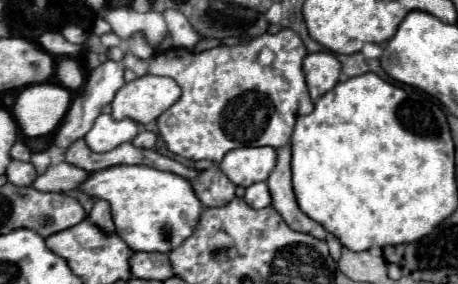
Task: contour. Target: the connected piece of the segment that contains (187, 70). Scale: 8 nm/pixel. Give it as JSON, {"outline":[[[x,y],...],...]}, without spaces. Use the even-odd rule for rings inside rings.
{"outline":[[[292,29],[264,33],[236,47],[214,47],[202,53],[188,49],[156,53],[148,73],[172,77],[182,87],[178,103],[158,117],[158,129],[168,149],[190,161],[222,161],[236,147],[270,145],[278,149],[286,145],[296,117],[314,109],[302,73],[304,57],[306,47]]]}

